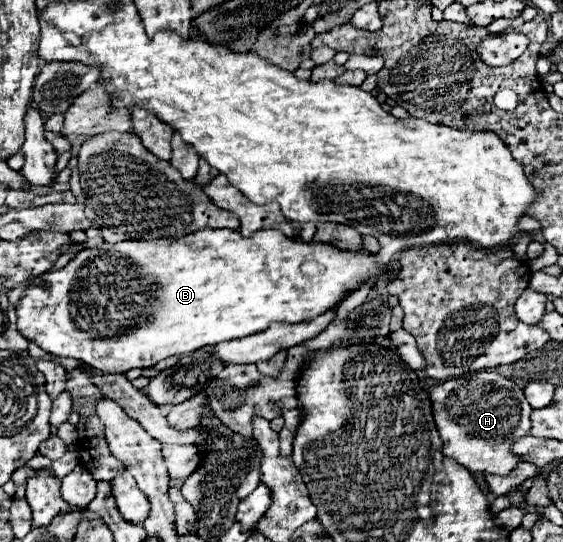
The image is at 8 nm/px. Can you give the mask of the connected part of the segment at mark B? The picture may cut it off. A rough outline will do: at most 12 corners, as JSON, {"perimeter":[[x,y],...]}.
{"perimeter":[[200,229],[86,247],[18,331],[104,373],[300,323],[376,255]]}

